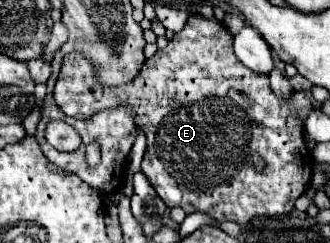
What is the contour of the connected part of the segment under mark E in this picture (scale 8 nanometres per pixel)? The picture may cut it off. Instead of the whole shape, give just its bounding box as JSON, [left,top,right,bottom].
[55,16,314,224]

